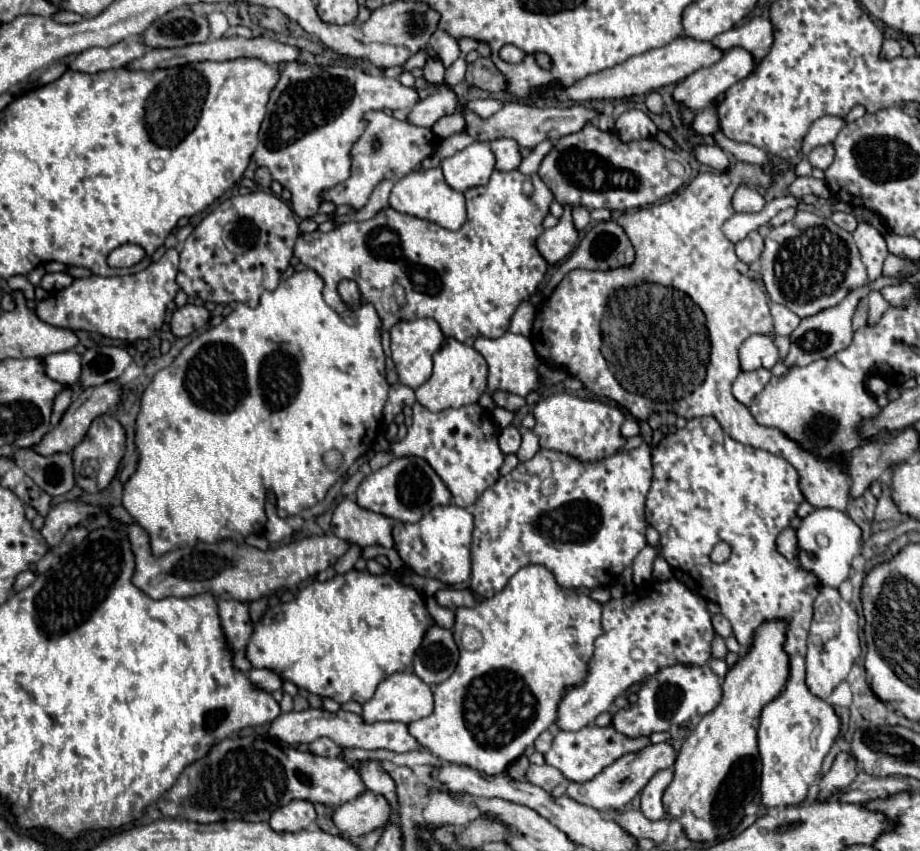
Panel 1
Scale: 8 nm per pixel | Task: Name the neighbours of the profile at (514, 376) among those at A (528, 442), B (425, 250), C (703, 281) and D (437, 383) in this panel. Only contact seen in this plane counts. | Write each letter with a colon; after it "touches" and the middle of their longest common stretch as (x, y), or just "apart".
A: apart
B: touches (489, 337)
C: touches (534, 349)
D: touches (486, 365)

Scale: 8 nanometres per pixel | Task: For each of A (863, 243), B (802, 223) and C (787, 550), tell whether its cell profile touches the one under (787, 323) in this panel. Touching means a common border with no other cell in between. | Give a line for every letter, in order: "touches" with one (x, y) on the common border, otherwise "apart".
A: apart
B: touches (787, 307)
C: apart

